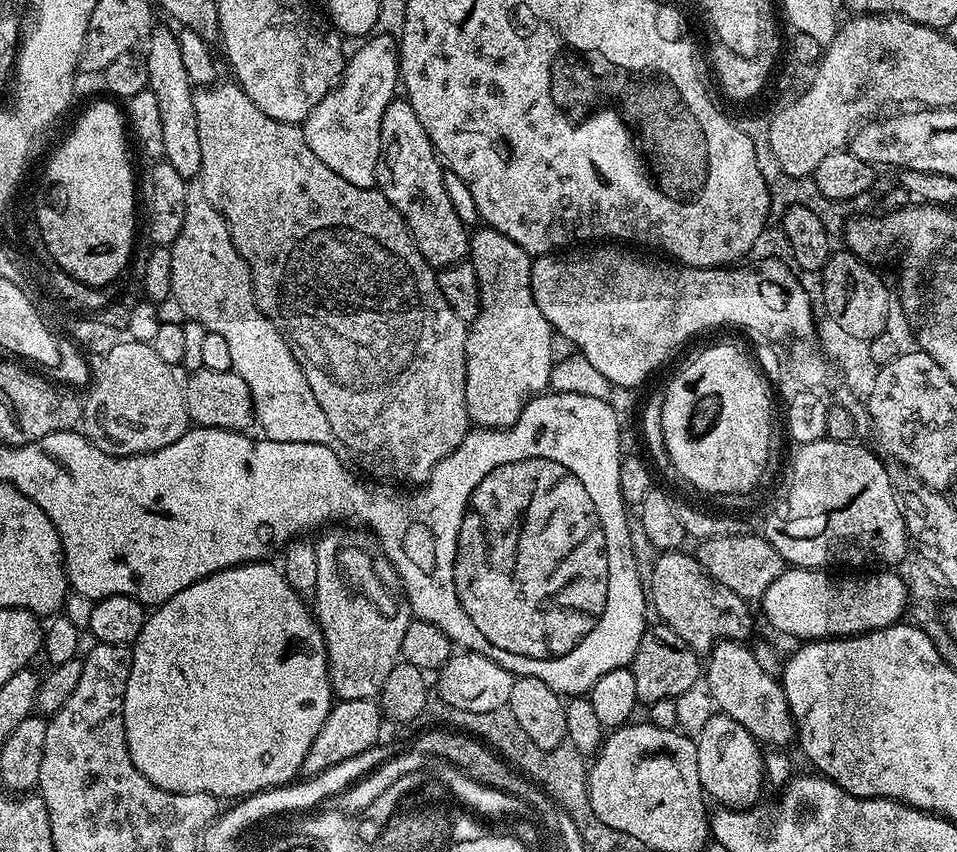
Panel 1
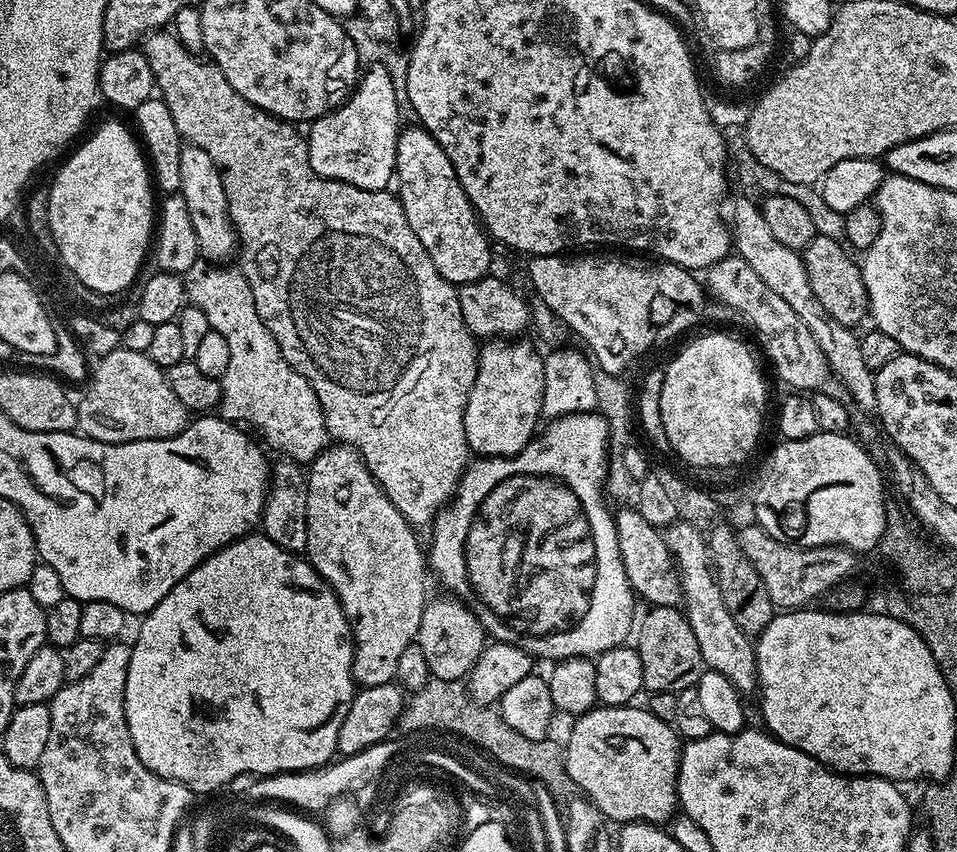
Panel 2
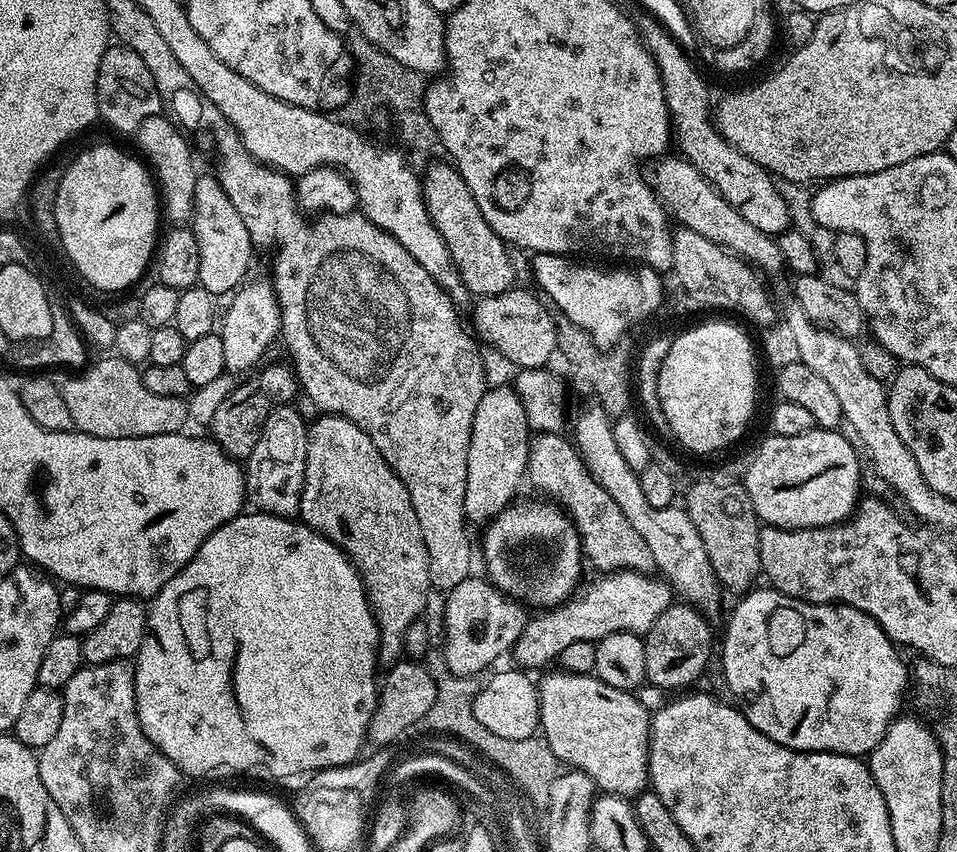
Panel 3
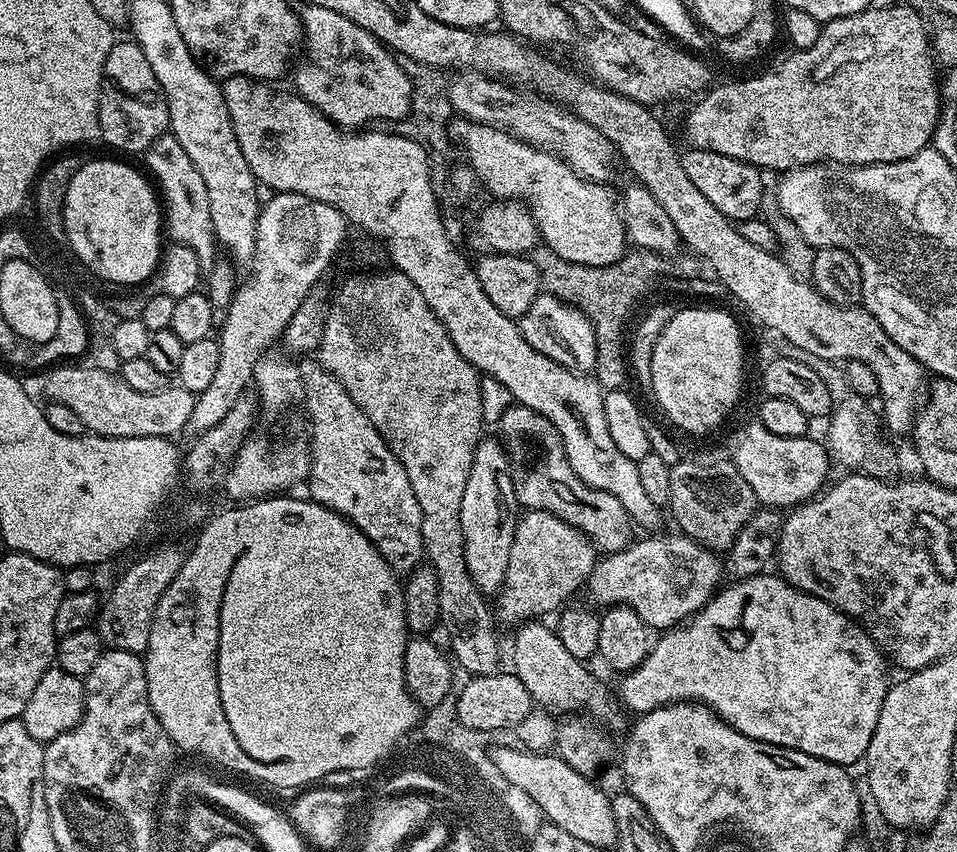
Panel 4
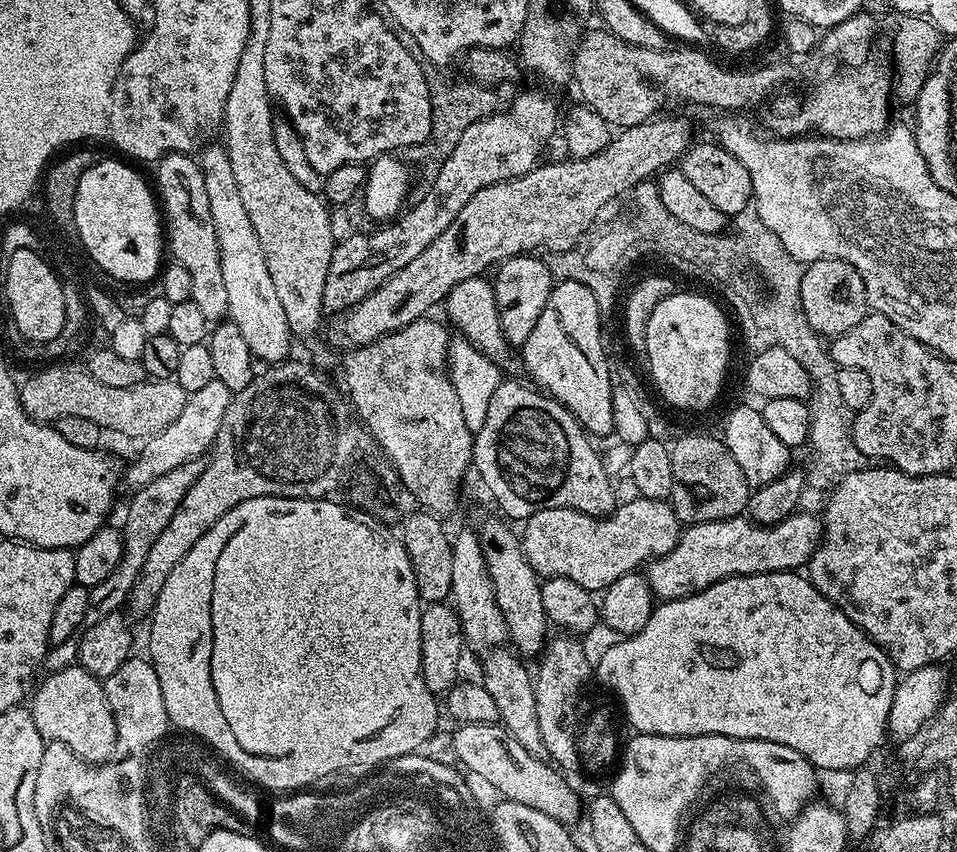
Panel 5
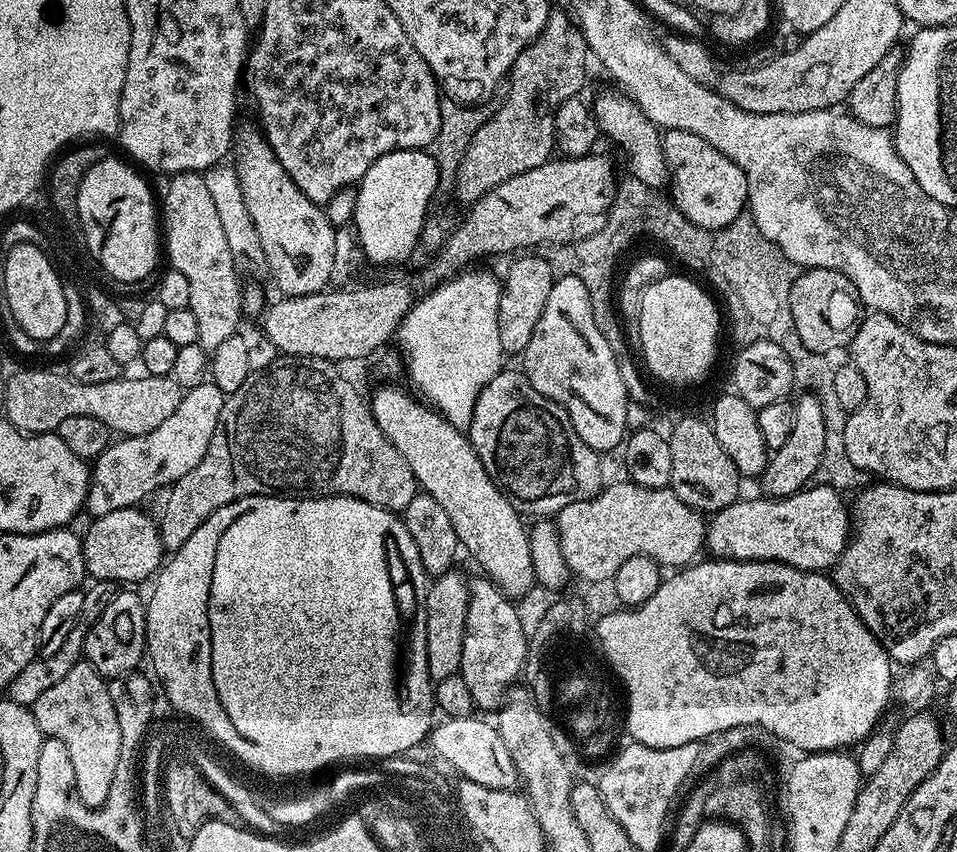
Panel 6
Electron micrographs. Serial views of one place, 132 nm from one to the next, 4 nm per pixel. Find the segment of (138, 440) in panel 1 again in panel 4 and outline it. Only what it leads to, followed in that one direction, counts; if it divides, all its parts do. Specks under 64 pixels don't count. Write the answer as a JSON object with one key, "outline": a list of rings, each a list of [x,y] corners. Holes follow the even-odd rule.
{"outline":[[[56,366],[47,373],[48,381],[44,384],[44,392],[49,397],[47,398],[53,404],[61,404],[66,406],[70,410],[74,410],[74,414],[78,414],[78,418],[82,418],[85,429],[89,433],[98,436],[113,436],[114,438],[146,438],[147,436],[166,436],[169,438],[175,437],[175,432],[185,431],[188,428],[190,422],[190,414],[194,414],[194,402],[197,397],[193,393],[187,392],[185,388],[179,386],[169,386],[162,389],[161,392],[155,392],[154,394],[138,394],[138,390],[134,390],[130,386],[126,386],[126,382],[122,382],[122,378],[115,371],[107,372],[104,368],[68,368],[72,366]]]}

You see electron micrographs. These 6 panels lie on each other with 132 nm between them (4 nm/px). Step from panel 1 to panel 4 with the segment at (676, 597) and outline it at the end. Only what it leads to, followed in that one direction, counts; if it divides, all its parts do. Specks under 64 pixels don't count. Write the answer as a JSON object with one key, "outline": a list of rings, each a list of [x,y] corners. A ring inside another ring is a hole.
{"outline":[[[513,403],[511,408],[501,414],[498,427],[500,427],[499,439],[503,443],[504,451],[508,454],[508,468],[512,472],[516,503],[521,509],[549,512],[558,518],[562,518],[570,526],[577,528],[583,536],[588,537],[597,549],[604,554],[620,552],[633,543],[632,529],[634,529],[634,523],[626,510],[623,509],[622,504],[618,502],[618,498],[614,494],[608,494],[606,490],[586,486],[586,482],[582,482],[582,478],[578,478],[578,474],[574,474],[574,470],[570,470],[570,462],[566,458],[562,438],[546,417],[526,406]]]}

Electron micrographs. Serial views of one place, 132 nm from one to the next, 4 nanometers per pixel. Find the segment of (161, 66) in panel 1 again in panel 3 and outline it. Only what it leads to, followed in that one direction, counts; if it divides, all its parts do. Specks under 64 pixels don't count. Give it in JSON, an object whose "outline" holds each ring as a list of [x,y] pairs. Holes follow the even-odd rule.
{"outline":[[[200,174],[196,177],[194,210],[190,227],[194,238],[198,238],[199,287],[205,288],[211,296],[217,298],[235,293],[249,275],[247,272],[252,264],[254,245],[250,238],[250,230],[246,230],[238,210],[234,210],[230,198],[226,198],[226,190],[222,190],[219,179],[215,175]]]}

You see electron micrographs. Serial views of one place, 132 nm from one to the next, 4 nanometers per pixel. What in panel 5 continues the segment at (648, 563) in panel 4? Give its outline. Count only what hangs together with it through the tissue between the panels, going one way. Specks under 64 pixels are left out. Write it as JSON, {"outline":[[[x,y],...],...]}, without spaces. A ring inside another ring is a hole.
{"outline":[[[803,510],[767,526],[753,523],[743,515],[705,524],[689,524],[681,531],[674,550],[655,557],[647,565],[646,579],[652,587],[653,597],[663,602],[692,596],[731,576],[800,570],[819,546],[821,535],[821,521]]]}

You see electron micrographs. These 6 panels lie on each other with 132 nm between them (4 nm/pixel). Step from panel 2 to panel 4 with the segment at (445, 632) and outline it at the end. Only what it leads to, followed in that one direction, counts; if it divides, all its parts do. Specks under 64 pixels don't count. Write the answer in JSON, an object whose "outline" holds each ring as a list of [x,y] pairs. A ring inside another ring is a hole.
{"outline":[[[525,511],[517,519],[514,530],[514,542],[510,546],[510,566],[506,566],[506,578],[494,600],[494,612],[511,626],[521,622],[532,622],[544,618],[547,612],[555,613],[569,603],[576,591],[583,589],[588,582],[588,575],[594,570],[598,559],[598,549],[588,537],[583,536],[574,526],[549,512]]]}

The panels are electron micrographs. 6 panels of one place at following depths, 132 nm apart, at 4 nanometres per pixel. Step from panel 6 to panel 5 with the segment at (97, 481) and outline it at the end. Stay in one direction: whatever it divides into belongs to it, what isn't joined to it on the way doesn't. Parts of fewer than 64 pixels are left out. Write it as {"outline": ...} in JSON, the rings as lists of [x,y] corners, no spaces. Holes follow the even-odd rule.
{"outline":[[[212,380],[202,390],[188,393],[186,406],[182,406],[182,414],[174,418],[166,430],[147,437],[143,441],[144,449],[136,456],[136,461],[128,468],[128,473],[123,473],[122,480],[129,484],[129,489],[140,489],[151,479],[158,478],[160,474],[169,473],[176,466],[182,466],[191,459],[201,458],[211,449],[216,441],[218,426],[222,426],[222,414],[226,414],[226,406],[230,406],[233,393],[222,382]]]}

